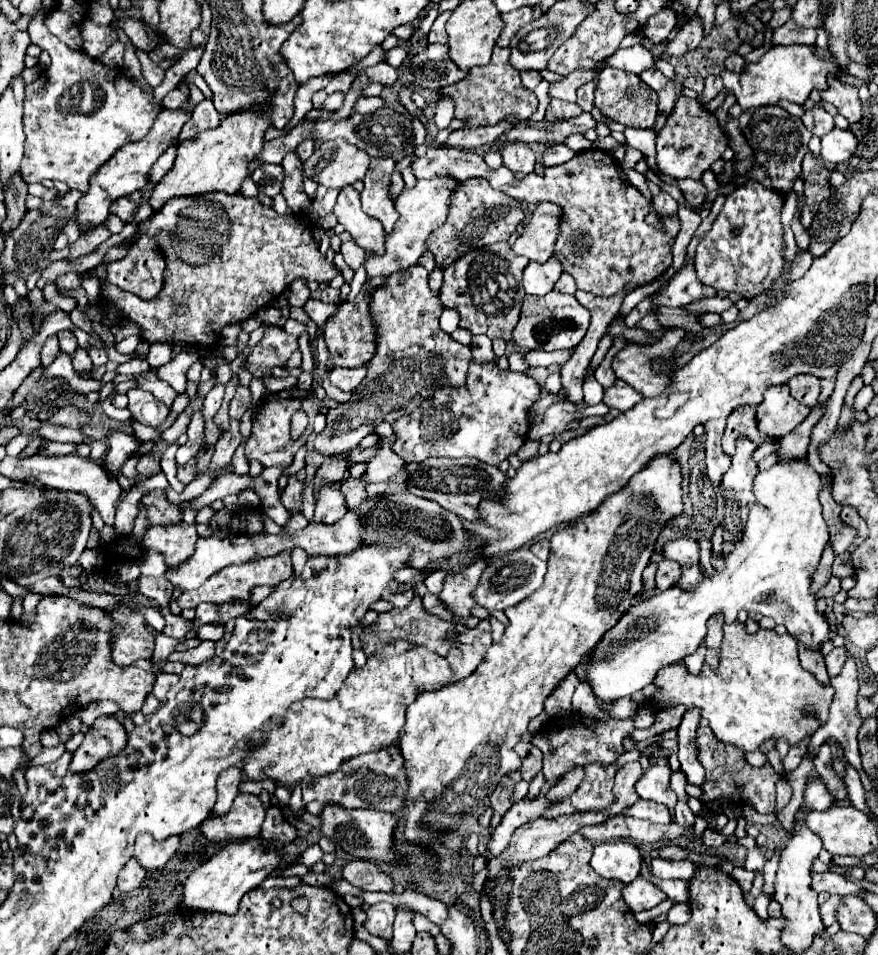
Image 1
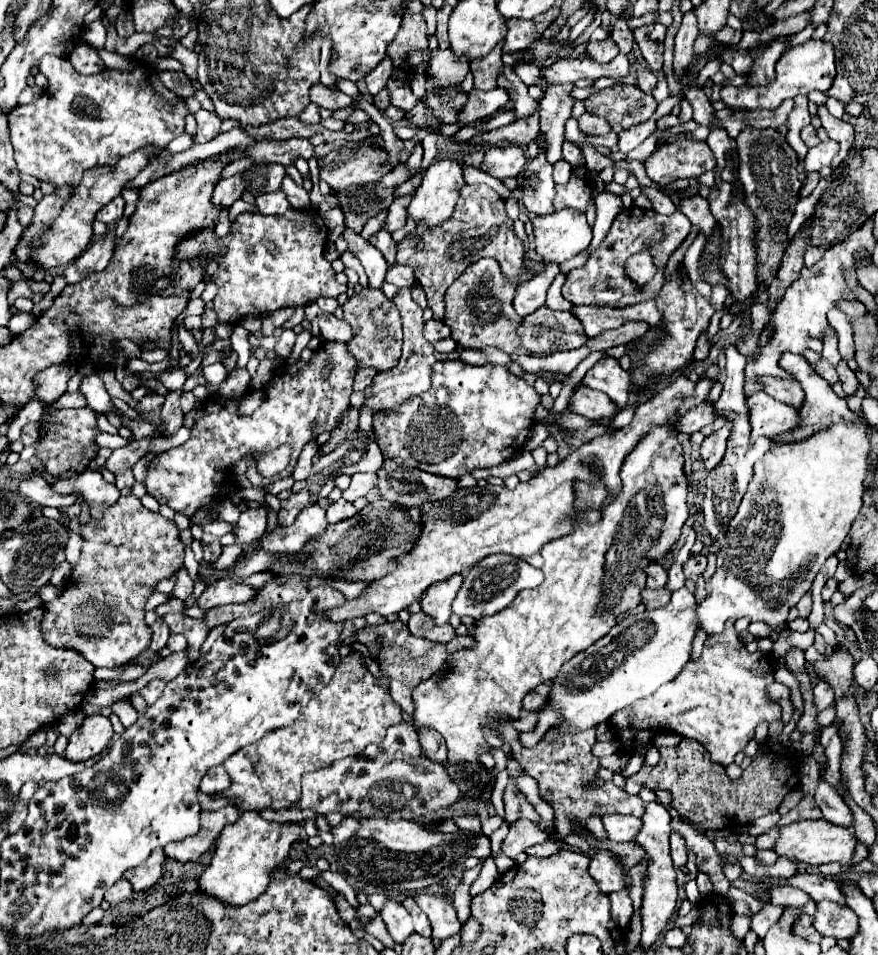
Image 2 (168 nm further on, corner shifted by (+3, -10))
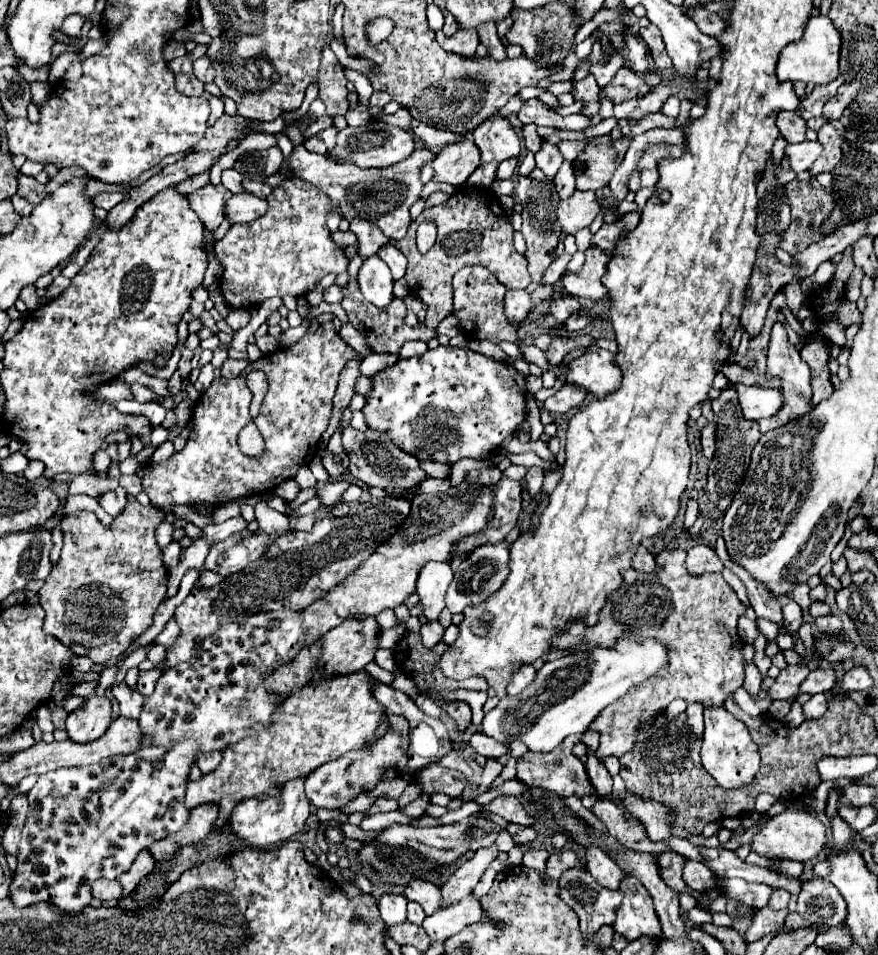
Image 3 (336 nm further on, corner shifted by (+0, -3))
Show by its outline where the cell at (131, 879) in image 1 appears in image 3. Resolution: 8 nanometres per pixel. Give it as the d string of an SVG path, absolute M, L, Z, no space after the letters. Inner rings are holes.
M97 879L93 885L91 885L91 891L93 891L93 897L95 899L101 899L101 901L107 901L107 899L121 899L121 885L113 879Z

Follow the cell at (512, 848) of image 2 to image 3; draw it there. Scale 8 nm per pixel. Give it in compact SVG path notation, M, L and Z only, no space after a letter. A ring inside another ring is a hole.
M485 847L485 849L477 849L475 857L469 859L465 865L461 865L443 885L441 885L441 907L445 909L449 905L459 903L463 897L467 897L471 893L471 889L477 885L479 877L483 875L483 871L489 867L489 863L497 857L497 849L493 847Z

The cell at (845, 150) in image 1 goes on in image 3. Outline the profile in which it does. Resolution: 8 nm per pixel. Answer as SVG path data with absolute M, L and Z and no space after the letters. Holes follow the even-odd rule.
M801 141L785 147L785 157L795 173L807 171L811 163L817 159L817 155L821 155L821 145L817 141Z

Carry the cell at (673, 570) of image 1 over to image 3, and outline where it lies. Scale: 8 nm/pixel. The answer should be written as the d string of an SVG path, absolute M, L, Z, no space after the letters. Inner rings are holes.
M639 545L639 547L637 547L637 551L635 551L635 557L633 557L631 565L633 565L633 569L637 569L637 571L643 571L643 573L653 573L653 571L655 571L653 553L649 553L643 545Z

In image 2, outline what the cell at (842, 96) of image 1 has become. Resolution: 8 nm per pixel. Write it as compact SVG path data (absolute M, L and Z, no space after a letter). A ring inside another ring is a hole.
M824 104L818 106L818 114L822 118L822 126L826 128L828 136L832 140L840 142L840 152L838 152L838 158L834 158L834 166L832 166L832 168L836 168L848 156L848 152L850 152L850 148L854 144L854 126L840 120L840 118L834 118Z

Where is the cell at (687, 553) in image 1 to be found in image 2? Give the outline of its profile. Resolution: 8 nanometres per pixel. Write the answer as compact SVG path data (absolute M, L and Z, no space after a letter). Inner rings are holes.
M696 554L696 558L690 556L684 564L684 576L690 580L696 580L704 570L706 570L706 556L702 554Z

